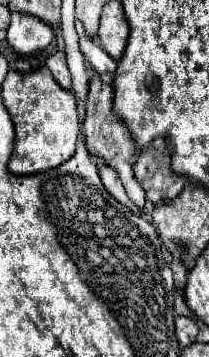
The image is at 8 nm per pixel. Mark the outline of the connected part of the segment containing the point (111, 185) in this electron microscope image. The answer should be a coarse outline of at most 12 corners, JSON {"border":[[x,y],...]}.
{"border":[[99,165],[99,175],[107,189],[119,203],[133,213],[141,213],[129,201],[115,169]]}

